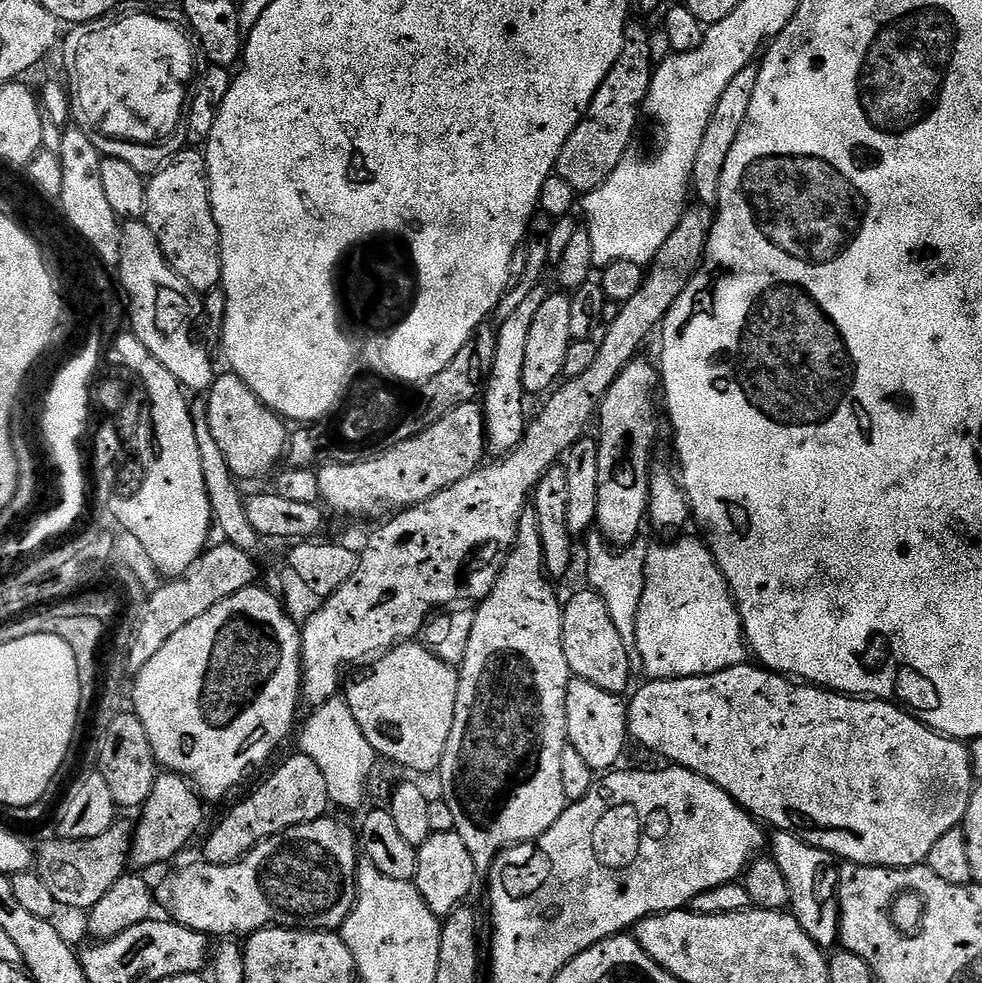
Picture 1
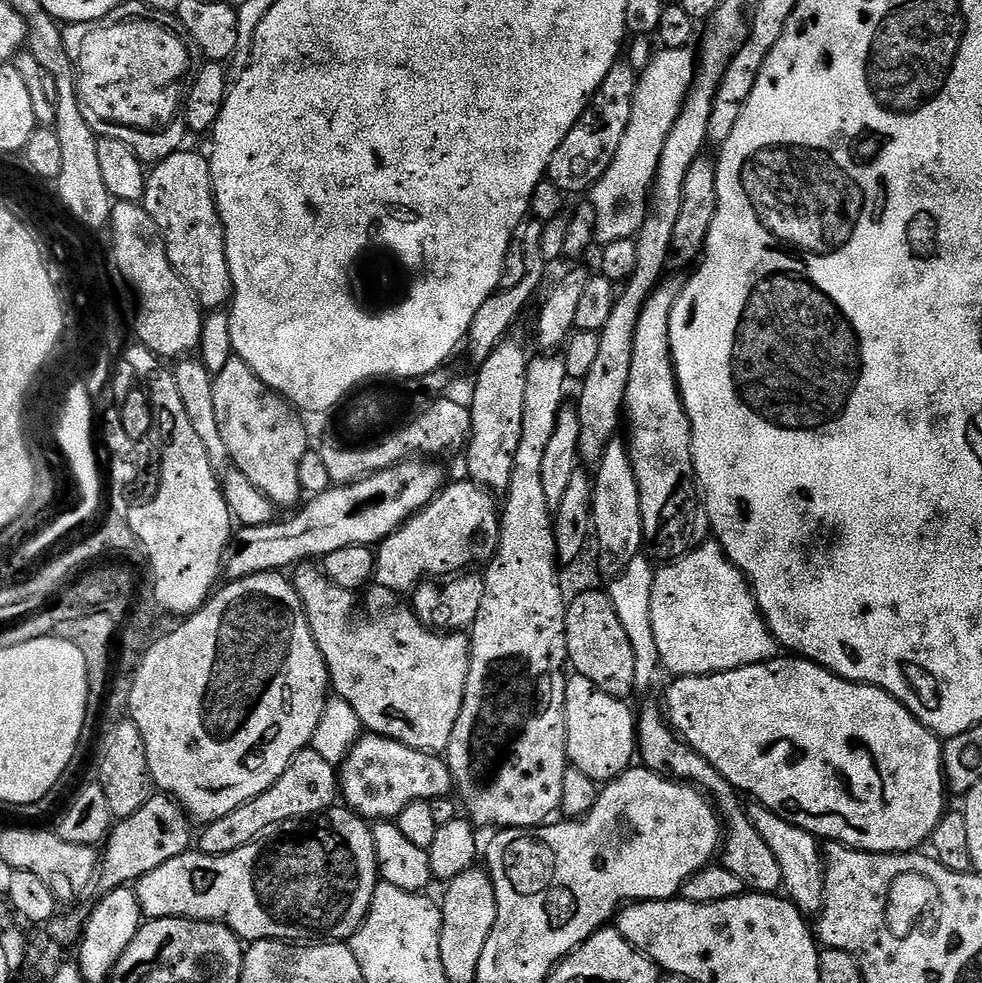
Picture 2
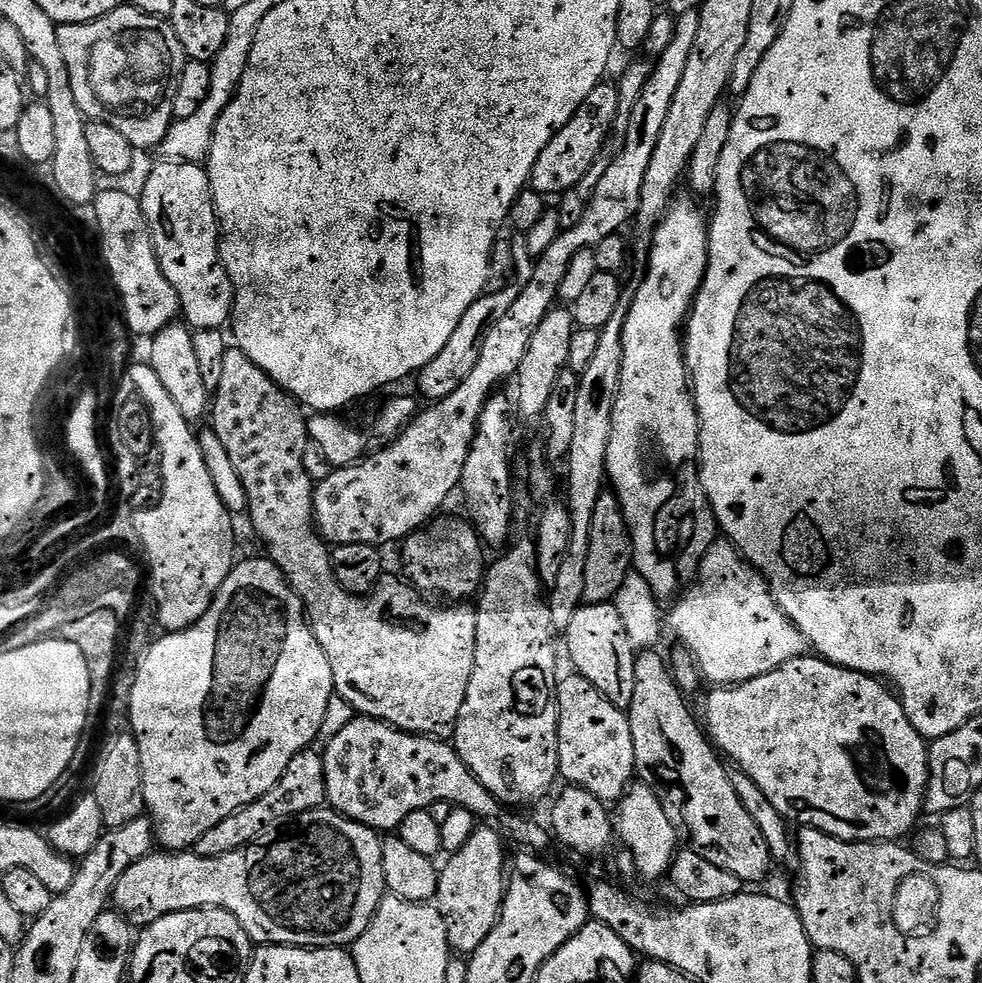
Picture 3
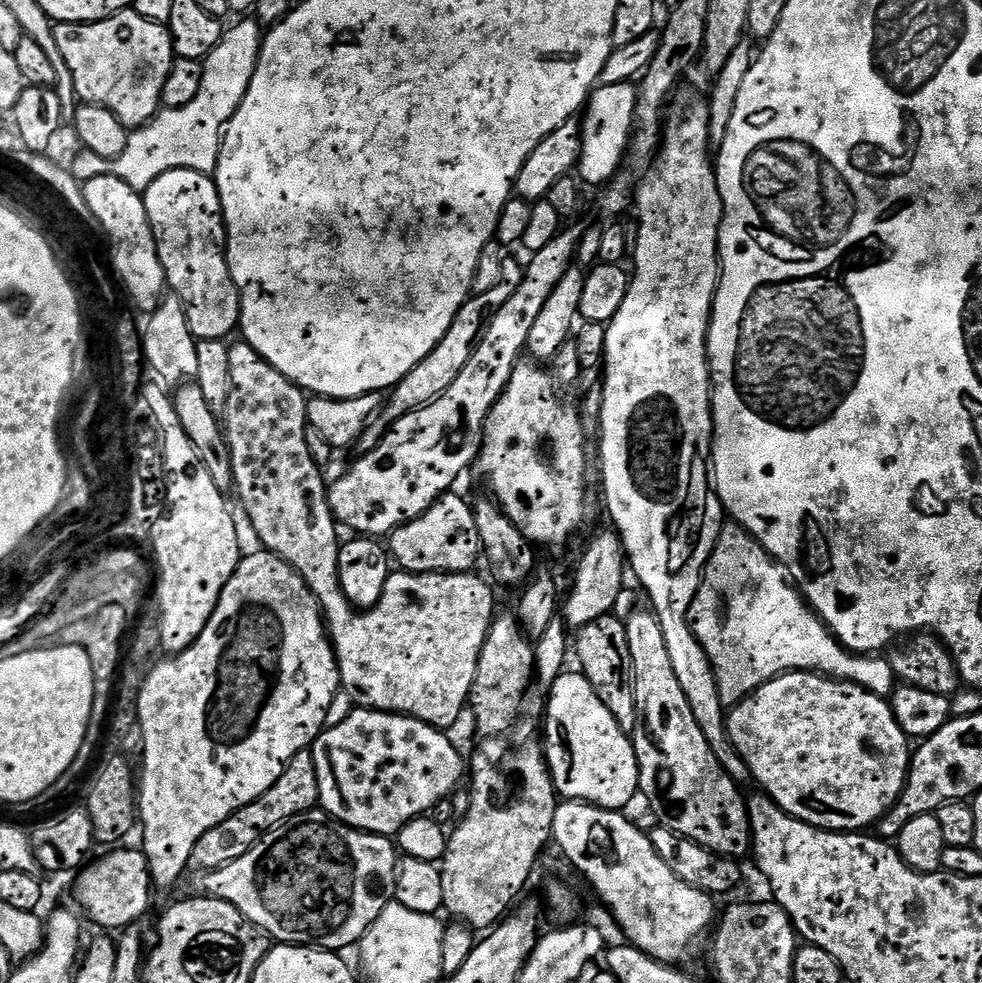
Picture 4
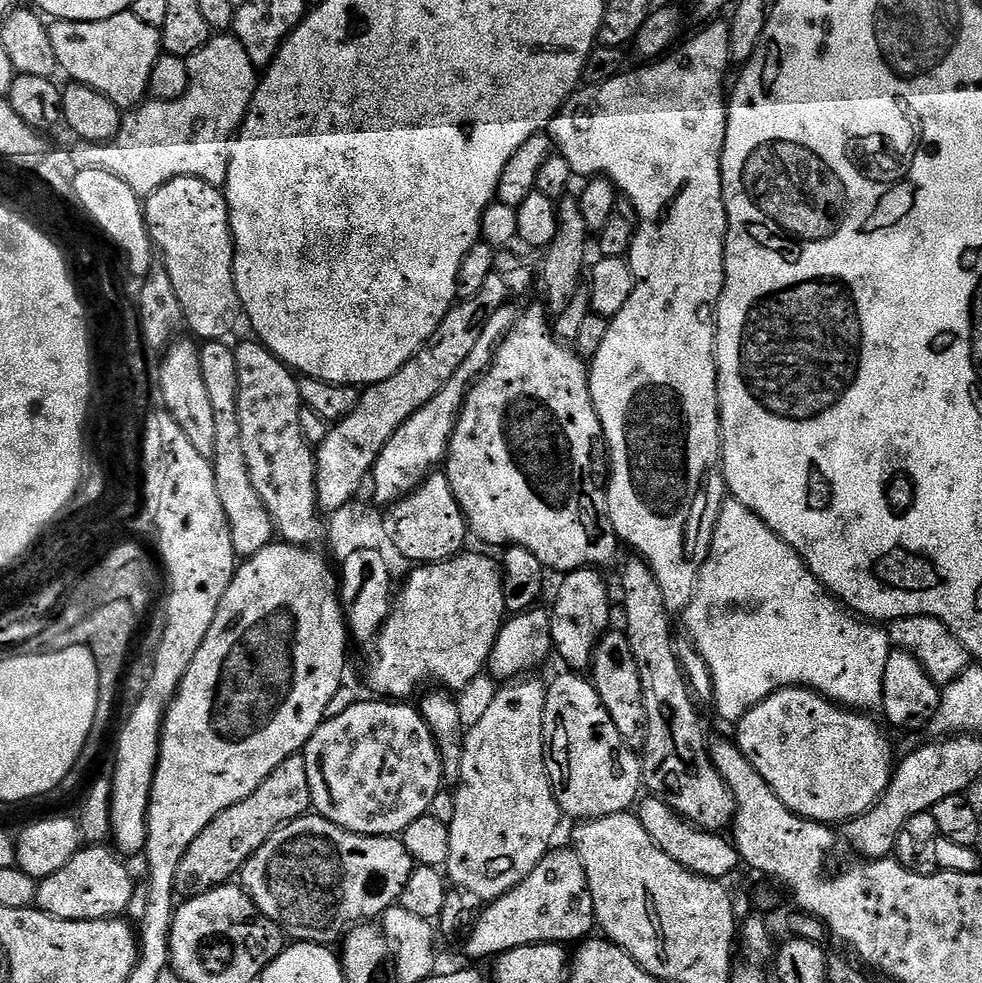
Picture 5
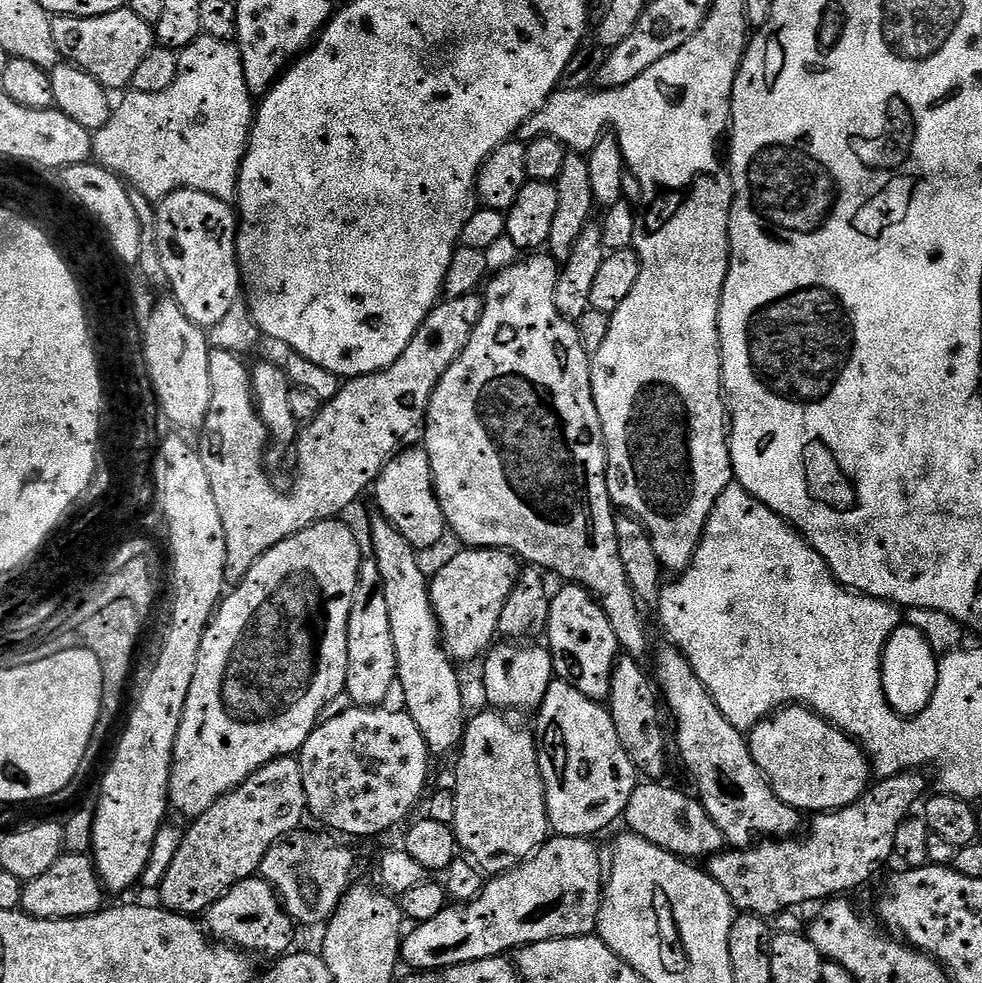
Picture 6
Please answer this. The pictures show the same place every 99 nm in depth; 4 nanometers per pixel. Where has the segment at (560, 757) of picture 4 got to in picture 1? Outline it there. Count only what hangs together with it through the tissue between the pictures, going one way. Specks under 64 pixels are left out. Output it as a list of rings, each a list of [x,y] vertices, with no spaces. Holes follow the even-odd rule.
[[[573,678],[568,684],[566,690],[566,726],[568,727],[568,743],[571,748],[578,750],[578,754],[582,754],[586,766],[590,766],[600,774],[615,769],[619,765],[616,763],[619,762],[624,747],[630,744],[627,703],[617,693],[598,690],[598,686],[594,686],[594,682]]]

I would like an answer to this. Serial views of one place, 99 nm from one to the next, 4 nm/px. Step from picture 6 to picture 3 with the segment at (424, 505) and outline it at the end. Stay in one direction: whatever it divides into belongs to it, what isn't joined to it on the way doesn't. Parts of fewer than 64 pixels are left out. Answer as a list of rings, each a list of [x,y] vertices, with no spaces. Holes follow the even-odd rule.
[[[456,516],[440,519],[433,519],[426,530],[412,532],[402,542],[407,579],[421,593],[433,592],[436,596],[445,596],[448,602],[464,602],[481,591],[486,575],[486,548],[467,519],[459,520]]]

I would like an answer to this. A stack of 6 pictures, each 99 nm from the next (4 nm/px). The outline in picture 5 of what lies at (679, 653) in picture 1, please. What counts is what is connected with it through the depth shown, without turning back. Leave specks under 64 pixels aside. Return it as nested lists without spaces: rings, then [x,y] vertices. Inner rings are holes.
[[[731,498],[725,499],[724,506],[716,519],[716,528],[712,532],[712,545],[708,551],[708,557],[700,568],[696,593],[692,595],[692,601],[688,607],[684,609],[682,619],[688,627],[687,635],[694,641],[696,651],[702,654],[702,658],[706,658],[706,666],[710,666],[710,674],[714,682],[714,705],[716,704],[717,714],[724,720],[738,722],[754,705],[760,704],[772,692],[776,692],[779,688],[797,686],[813,689],[821,696],[826,696],[829,700],[853,710],[879,709],[882,705],[883,672],[890,653],[889,633],[879,623],[857,618],[845,608],[828,589],[822,587],[818,578],[814,578],[812,571],[805,566],[804,559],[781,536],[774,534],[774,530],[770,530],[770,526],[766,526],[766,522],[758,518],[758,514],[742,506],[742,502]]]

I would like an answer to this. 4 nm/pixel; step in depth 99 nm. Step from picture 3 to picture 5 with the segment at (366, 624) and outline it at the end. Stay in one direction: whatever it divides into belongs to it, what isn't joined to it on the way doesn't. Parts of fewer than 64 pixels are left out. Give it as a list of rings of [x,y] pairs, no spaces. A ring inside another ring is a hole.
[[[255,338],[235,345],[234,366],[240,445],[252,489],[266,506],[272,527],[283,543],[312,546],[325,535],[326,524],[316,499],[314,448],[302,438],[300,380]],[[465,551],[463,554],[453,556],[450,560],[442,560],[431,564],[421,564],[413,567],[412,573],[408,576],[408,581],[404,585],[399,585],[398,591],[395,593],[392,607],[388,614],[388,620],[380,628],[380,635],[374,641],[374,647],[371,649],[372,657],[368,660],[368,684],[373,688],[375,695],[380,698],[391,698],[396,702],[404,702],[416,692],[416,684],[420,684],[423,680],[433,680],[433,685],[443,686],[448,690],[459,690],[473,683],[477,679],[476,676],[481,671],[485,671],[488,659],[492,653],[492,647],[496,641],[496,636],[500,632],[500,625],[506,619],[506,609],[504,606],[504,573],[501,565],[496,564],[488,556],[479,556],[476,552]]]

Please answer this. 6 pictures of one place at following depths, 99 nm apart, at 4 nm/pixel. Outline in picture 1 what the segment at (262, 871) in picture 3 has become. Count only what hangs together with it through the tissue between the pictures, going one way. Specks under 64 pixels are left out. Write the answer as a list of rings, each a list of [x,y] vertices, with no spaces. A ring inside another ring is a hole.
[[[331,815],[323,816],[321,820],[314,822],[306,822],[302,826],[294,826],[290,830],[286,830],[277,836],[271,836],[268,840],[264,840],[258,846],[254,846],[254,850],[250,850],[238,862],[227,864],[226,866],[218,866],[217,864],[205,864],[197,862],[187,866],[177,867],[177,872],[172,872],[164,881],[161,882],[160,888],[155,889],[154,896],[160,904],[165,908],[167,915],[173,921],[182,926],[186,926],[195,932],[203,932],[209,938],[215,936],[224,936],[220,938],[247,938],[253,932],[257,932],[259,928],[303,928],[305,930],[338,930],[346,922],[346,918],[352,912],[352,907],[356,901],[356,869],[358,867],[358,859],[356,860],[356,852],[358,856],[358,836],[355,831],[352,832],[340,820],[332,820]]]

